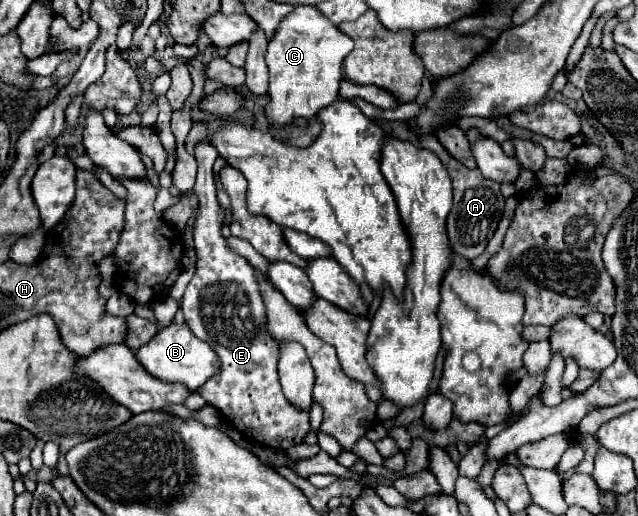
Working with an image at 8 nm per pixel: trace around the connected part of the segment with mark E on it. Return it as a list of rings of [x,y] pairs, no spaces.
[[[203,140],[195,146],[195,158],[199,164],[197,182],[193,188],[199,198],[199,218],[193,230],[197,272],[185,290],[181,308],[191,332],[205,340],[221,360],[221,372],[205,382],[197,392],[247,440],[283,452],[285,448],[301,444],[311,430],[309,412],[293,408],[281,392],[277,376],[279,346],[267,332],[265,306],[255,270],[243,256],[235,254],[227,246],[227,240],[221,234],[225,212],[219,206],[213,180],[217,150]]]

